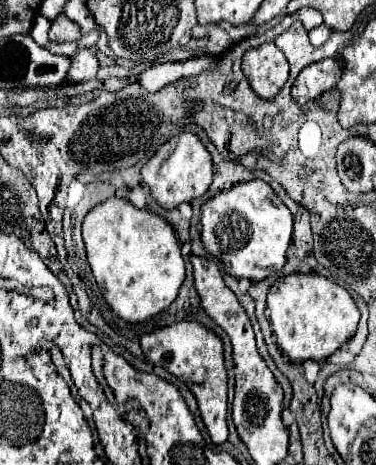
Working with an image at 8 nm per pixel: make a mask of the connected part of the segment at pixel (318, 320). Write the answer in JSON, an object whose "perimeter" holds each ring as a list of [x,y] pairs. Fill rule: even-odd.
{"perimeter":[[[293,273],[293,275],[285,275],[279,281],[273,283],[273,287],[267,293],[267,307],[271,309],[269,321],[271,321],[271,329],[277,337],[277,345],[279,349],[291,359],[291,363],[305,363],[305,361],[325,361],[327,357],[331,357],[343,343],[347,343],[355,331],[357,331],[357,323],[359,323],[359,309],[353,301],[353,297],[347,293],[347,289],[335,285],[333,281],[325,279],[323,275],[317,273]]]}

